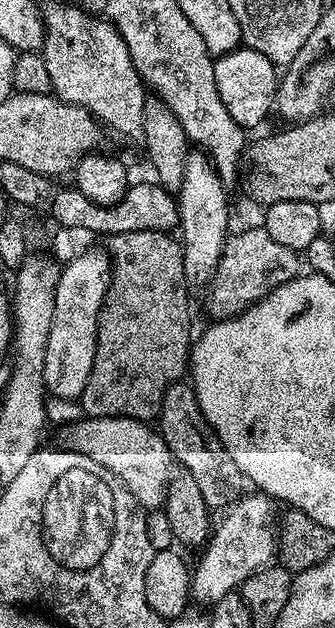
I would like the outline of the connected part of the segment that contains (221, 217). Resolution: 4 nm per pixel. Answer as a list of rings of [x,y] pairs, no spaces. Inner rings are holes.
[[[200,150],[189,151],[186,174],[178,193],[178,236],[184,250],[184,273],[189,285],[207,285],[216,274],[216,267],[228,242],[228,192],[216,167]]]

